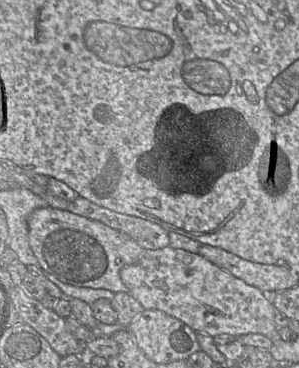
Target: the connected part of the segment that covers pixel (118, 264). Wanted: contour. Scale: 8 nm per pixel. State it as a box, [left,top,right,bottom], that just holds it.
[27,206,145,292]

